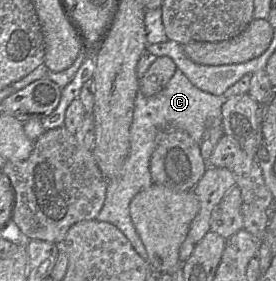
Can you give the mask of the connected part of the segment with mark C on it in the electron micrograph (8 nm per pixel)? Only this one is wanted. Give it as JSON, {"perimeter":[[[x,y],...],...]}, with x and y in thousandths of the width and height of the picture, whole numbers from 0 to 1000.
{"perimeter":[[[645,246],[580,327],[547,342],[500,331],[471,459],[467,544],[438,612],[424,626],[391,633],[380,719],[348,783],[420,804],[514,918],[533,925],[533,897],[475,783],[467,730],[500,683],[554,655],[543,569],[572,520],[580,456],[591,445],[645,448],[681,470],[703,498],[725,505],[746,456],[768,441],[804,441],[801,395],[815,359],[815,342],[772,338],[710,310]]]}

